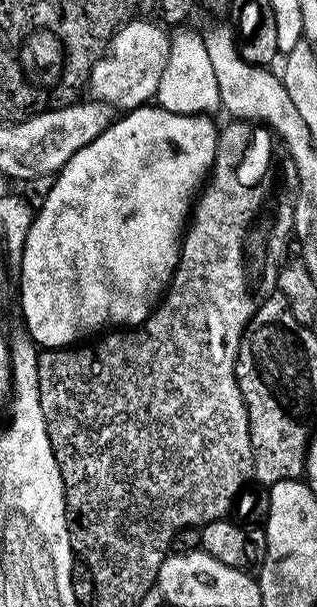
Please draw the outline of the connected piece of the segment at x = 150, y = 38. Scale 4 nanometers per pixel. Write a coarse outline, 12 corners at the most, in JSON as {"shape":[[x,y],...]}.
{"shape":[[128,20],[93,64],[94,101],[119,112],[158,95],[171,39]]}

